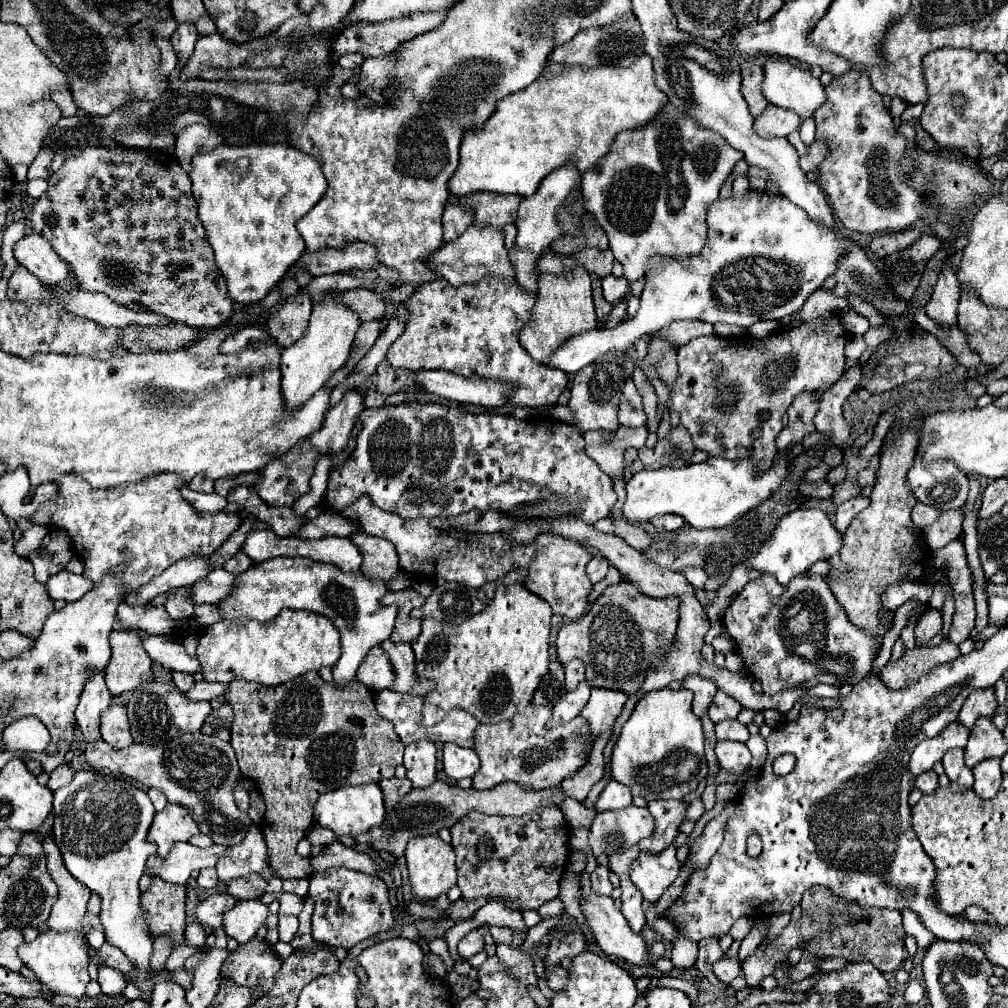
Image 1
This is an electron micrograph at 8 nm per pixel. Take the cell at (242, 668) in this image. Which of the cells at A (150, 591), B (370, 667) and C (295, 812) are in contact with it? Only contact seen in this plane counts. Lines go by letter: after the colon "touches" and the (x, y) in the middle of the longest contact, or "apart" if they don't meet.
A: apart
B: apart
C: touches (272, 685)

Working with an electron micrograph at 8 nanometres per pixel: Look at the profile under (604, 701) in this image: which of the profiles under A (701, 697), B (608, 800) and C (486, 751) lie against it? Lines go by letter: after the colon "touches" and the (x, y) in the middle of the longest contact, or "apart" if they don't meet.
A: apart
B: apart
C: touches (588, 727)

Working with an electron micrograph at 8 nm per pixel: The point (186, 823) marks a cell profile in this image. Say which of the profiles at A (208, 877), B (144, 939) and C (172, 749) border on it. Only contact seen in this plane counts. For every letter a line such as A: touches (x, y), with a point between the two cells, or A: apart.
A: apart
B: touches (147, 834)
C: touches (189, 814)

